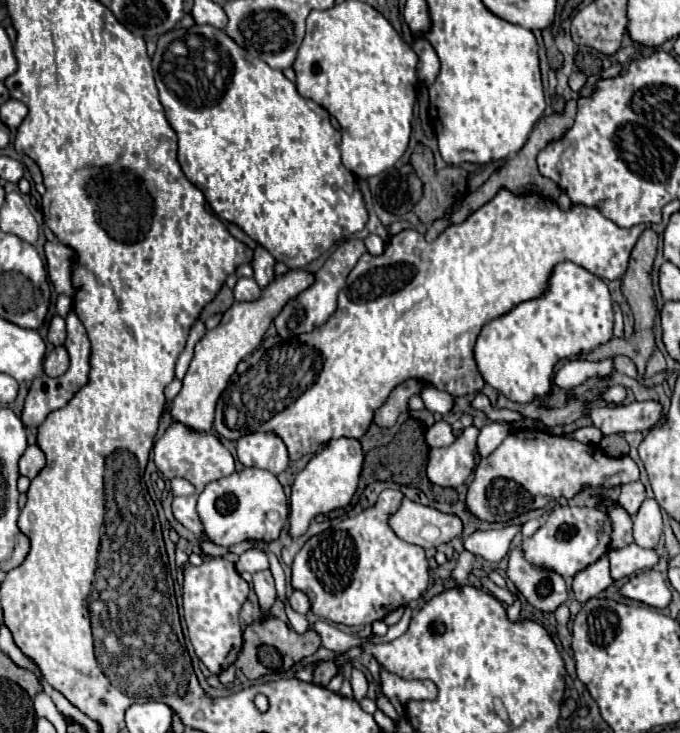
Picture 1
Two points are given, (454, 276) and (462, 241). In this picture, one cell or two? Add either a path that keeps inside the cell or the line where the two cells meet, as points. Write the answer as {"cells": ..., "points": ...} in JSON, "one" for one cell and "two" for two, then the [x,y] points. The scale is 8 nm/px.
{"cells":"one","points":[[460,257]]}

